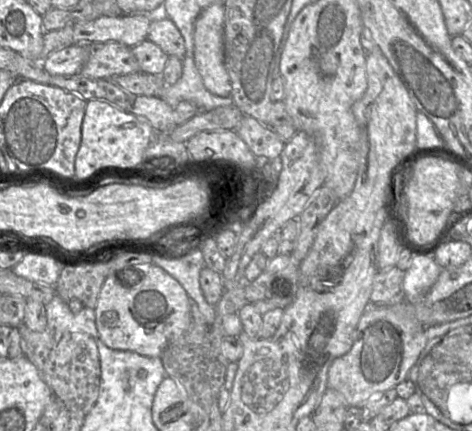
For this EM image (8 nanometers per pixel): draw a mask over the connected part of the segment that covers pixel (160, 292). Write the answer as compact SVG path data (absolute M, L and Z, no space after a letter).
M150 263L134 268L142 271L142 279L132 287L124 286L117 273L110 273L103 283L94 308L98 339L110 349L161 357L188 329L190 298L182 285L161 267Z

